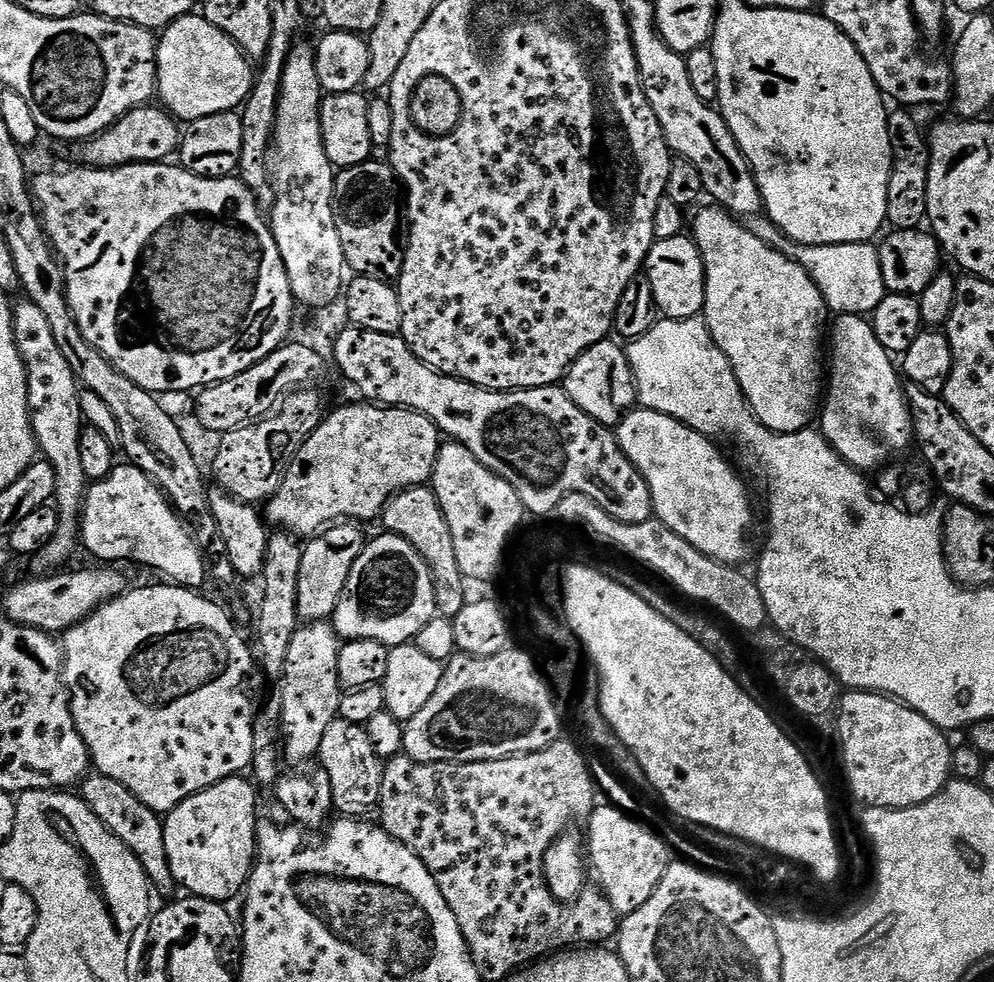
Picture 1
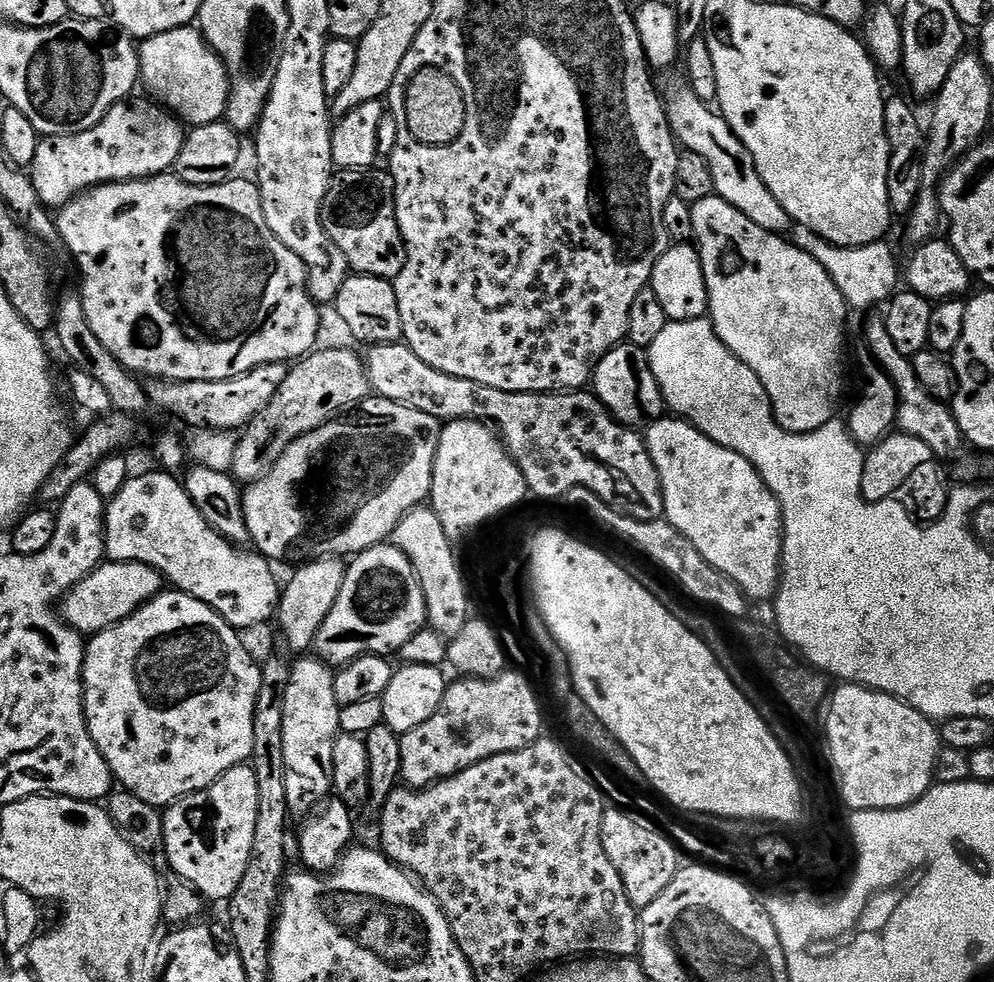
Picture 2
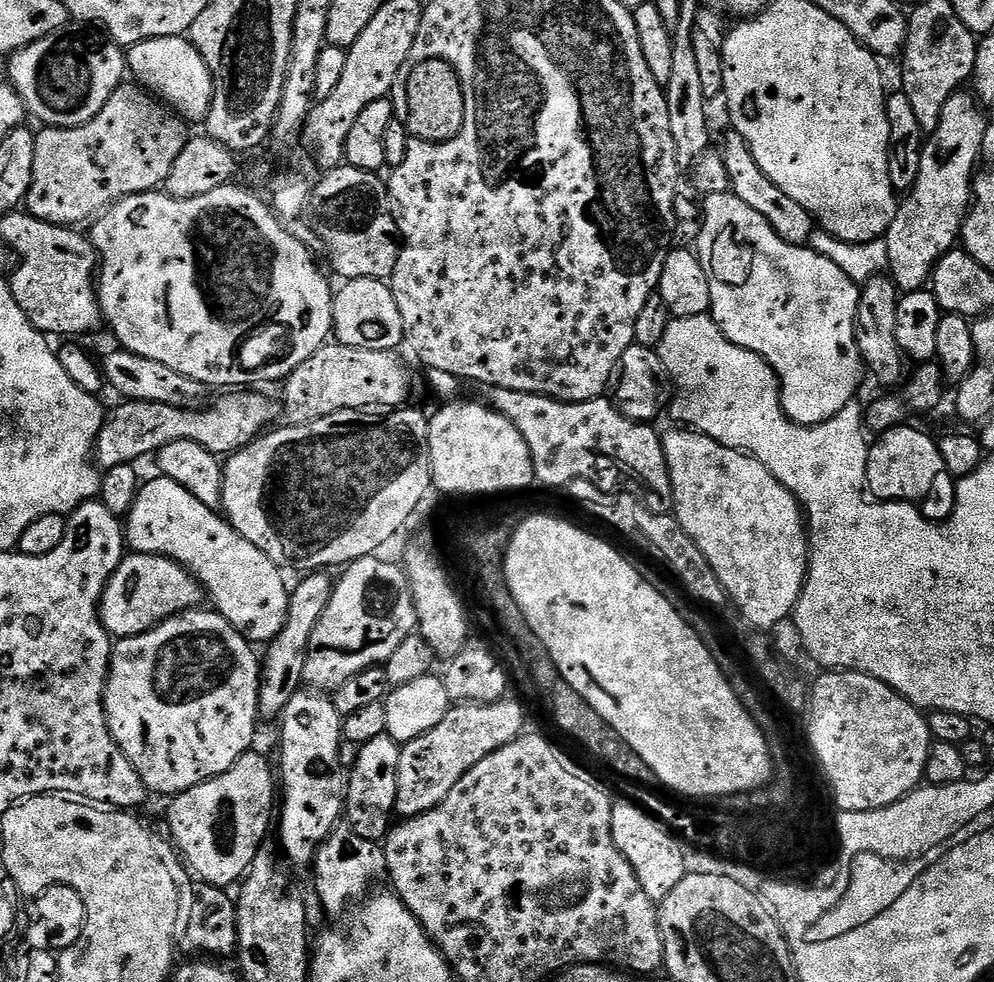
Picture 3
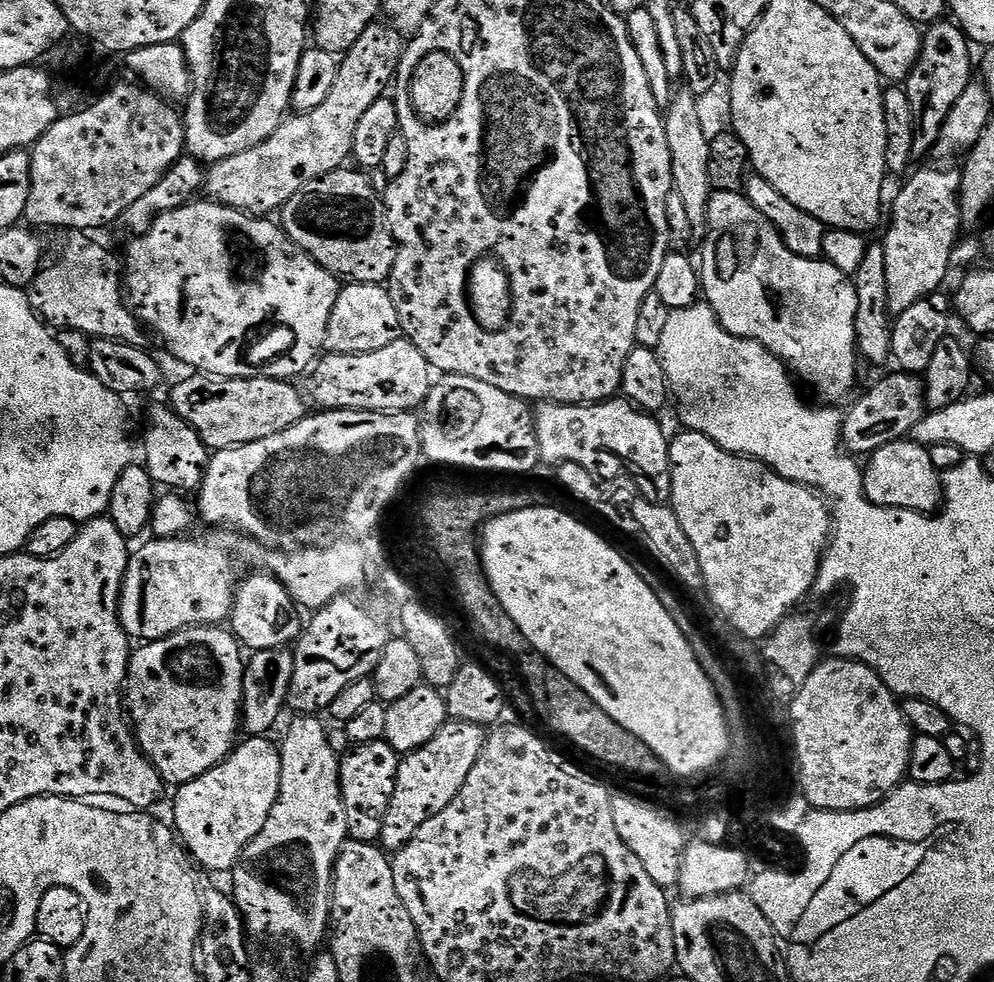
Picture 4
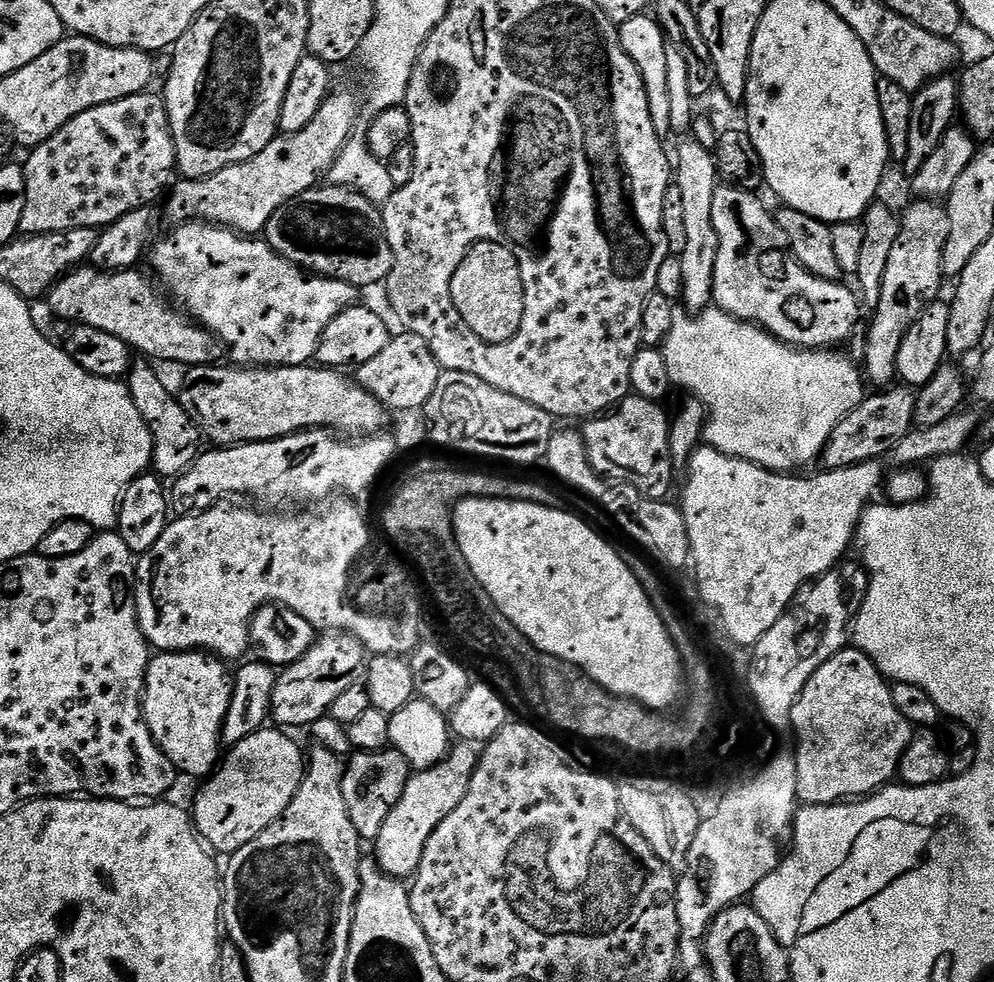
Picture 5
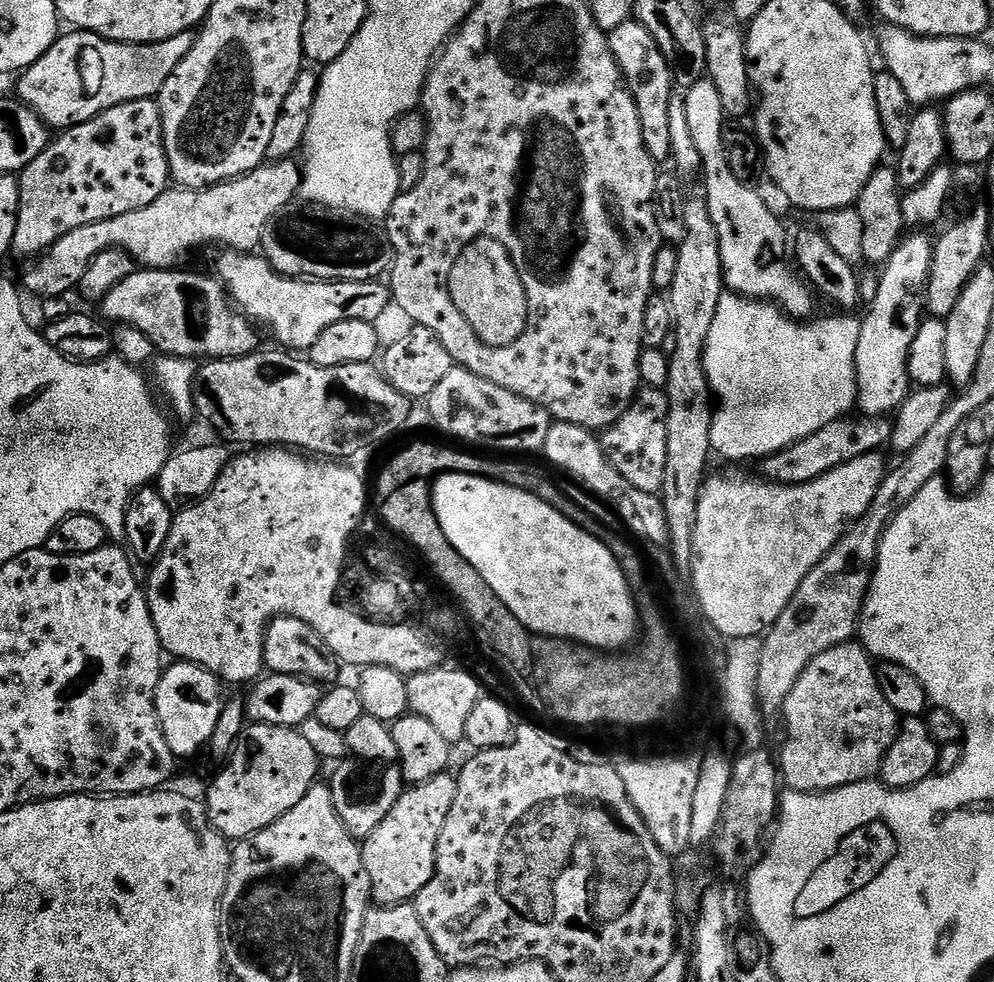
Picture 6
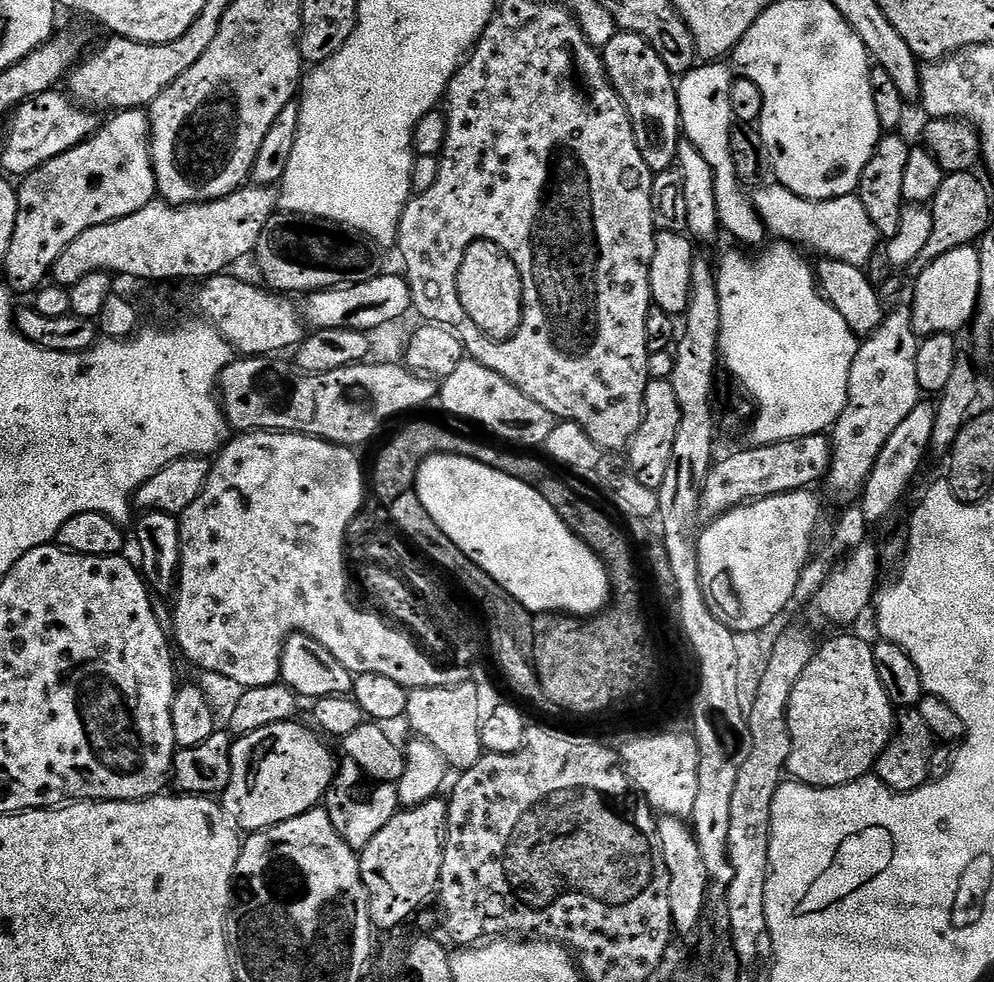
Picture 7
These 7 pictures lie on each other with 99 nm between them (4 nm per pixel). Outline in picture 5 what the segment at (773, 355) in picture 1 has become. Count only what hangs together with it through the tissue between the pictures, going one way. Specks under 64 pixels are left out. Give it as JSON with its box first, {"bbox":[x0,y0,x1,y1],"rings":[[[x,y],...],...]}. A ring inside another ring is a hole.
{"bbox":[711,186,861,350],"rings":[[[731,186],[717,187],[714,194],[711,218],[718,236],[718,262],[714,262],[712,291],[715,307],[740,320],[747,320],[749,324],[758,324],[777,340],[798,348],[828,350],[840,346],[860,320],[861,301],[857,293],[852,293],[844,282],[823,280],[802,267],[792,257],[786,238],[776,225],[775,215],[764,209],[764,204],[758,197],[759,195]]]}

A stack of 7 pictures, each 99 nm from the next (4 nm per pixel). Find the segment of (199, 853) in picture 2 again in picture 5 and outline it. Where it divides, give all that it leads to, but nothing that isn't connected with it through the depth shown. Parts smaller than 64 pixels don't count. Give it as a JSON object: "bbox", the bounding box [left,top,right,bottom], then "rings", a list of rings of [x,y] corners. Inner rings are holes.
{"bbox":[194,726,306,854],"rings":[[[272,726],[261,728],[242,742],[231,745],[216,771],[203,781],[204,789],[196,796],[194,823],[201,840],[209,849],[217,853],[224,852],[223,854],[234,853],[254,838],[258,838],[262,830],[266,830],[274,821],[283,817],[294,794],[298,794],[298,786],[302,786],[306,771],[305,753],[300,753],[299,746],[288,736],[291,735],[287,731],[277,730]]]}

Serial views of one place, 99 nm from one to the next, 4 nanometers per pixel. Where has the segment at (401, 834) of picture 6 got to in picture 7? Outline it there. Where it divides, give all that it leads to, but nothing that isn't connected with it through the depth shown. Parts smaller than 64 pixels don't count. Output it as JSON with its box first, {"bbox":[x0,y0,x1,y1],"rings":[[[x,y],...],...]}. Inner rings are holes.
{"bbox":[358,798,448,929],"rings":[[[435,798],[396,813],[358,853],[360,873],[368,895],[368,913],[373,929],[396,928],[415,917],[428,899],[437,895],[444,853],[444,829],[448,805]]]}

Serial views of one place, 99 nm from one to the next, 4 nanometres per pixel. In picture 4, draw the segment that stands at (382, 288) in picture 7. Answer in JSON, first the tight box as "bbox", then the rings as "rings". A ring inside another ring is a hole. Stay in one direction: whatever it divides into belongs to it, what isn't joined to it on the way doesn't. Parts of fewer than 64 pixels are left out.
{"bbox":[123,198,341,381],"rings":[[[204,198],[159,216],[146,234],[129,243],[128,253],[123,253],[127,303],[151,335],[153,332],[188,370],[222,378],[261,376],[291,381],[317,363],[341,281],[294,246],[279,223],[268,220]]]}

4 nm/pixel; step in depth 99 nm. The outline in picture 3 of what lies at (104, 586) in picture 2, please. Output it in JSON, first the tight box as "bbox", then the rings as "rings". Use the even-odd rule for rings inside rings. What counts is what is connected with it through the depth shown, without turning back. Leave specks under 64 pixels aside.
{"bbox":[100,552,202,638],"rings":[[[132,552],[125,555],[123,562],[118,566],[118,570],[110,578],[108,585],[104,587],[104,593],[100,599],[100,620],[109,636],[113,638],[137,636],[146,630],[150,630],[155,624],[160,624],[163,620],[170,619],[171,616],[177,616],[179,612],[195,609],[199,605],[196,603],[199,602],[200,596],[202,600],[200,581],[181,564],[176,564],[165,556]]]}

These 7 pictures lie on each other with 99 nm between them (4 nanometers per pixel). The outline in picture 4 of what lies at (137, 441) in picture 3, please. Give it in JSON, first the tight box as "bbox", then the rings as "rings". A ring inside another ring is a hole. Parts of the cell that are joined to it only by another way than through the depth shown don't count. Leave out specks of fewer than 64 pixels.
{"bbox":[170,374,305,450],"rings":[[[188,374],[172,392],[170,407],[202,438],[209,450],[236,448],[240,444],[258,442],[278,434],[303,420],[305,397],[287,380],[271,380],[261,376],[222,378]]]}

